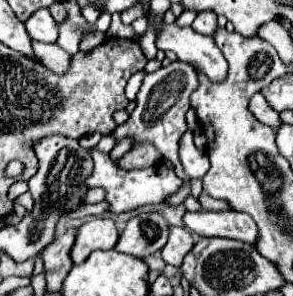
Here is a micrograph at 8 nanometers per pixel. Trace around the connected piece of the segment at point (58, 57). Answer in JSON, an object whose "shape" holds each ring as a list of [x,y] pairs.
{"shape":[[[32,41],[32,49],[34,53],[40,57],[40,61],[52,69],[52,71],[66,71],[68,65],[70,65],[70,55],[66,51],[62,51],[56,43],[38,43],[38,41]]]}

